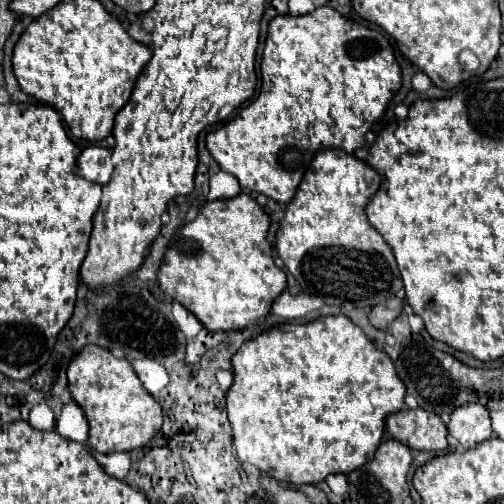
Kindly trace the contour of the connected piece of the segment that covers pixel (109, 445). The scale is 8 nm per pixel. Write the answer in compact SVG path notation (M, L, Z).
M86 345L72 357L68 365L68 389L88 419L88 445L100 453L140 449L162 427L162 407L142 387L130 361L114 357L104 347Z

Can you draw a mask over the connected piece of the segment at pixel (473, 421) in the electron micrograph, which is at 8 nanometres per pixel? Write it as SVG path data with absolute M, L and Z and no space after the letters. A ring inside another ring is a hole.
M466 403L452 411L448 433L454 437L464 449L470 449L492 437L490 413L480 403Z

